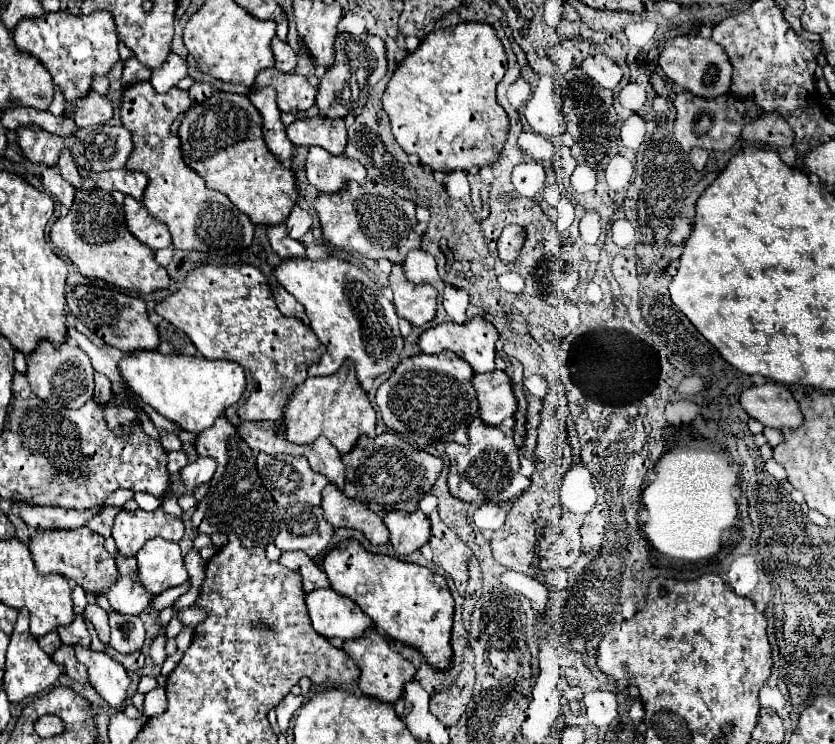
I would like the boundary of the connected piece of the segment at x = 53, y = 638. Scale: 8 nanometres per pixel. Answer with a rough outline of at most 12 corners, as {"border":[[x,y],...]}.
{"border":[[49,632],[39,638],[39,646],[45,654],[53,654],[59,646],[59,634]]}

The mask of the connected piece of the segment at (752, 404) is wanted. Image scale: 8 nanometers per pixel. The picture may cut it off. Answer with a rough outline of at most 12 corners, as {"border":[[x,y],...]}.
{"border":[[779,382],[741,392],[743,410],[771,428],[799,428],[801,410]]}

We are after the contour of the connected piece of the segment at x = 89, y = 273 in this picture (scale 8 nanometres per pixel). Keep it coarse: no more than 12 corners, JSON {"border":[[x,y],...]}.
{"border":[[77,190],[49,232],[83,276],[169,288],[153,250],[103,190]]}

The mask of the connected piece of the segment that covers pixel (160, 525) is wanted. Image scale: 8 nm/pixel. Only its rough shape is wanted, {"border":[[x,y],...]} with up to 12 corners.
{"border":[[121,510],[113,540],[133,556],[151,538],[177,540],[183,522],[165,514]]}

